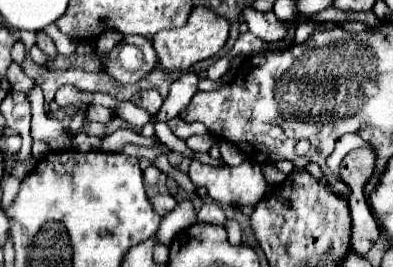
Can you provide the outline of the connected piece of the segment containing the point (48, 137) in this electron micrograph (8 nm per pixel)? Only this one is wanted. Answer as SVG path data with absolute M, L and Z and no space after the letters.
M35 85L31 91L27 91L27 99L31 103L31 137L35 141L45 141L49 144L49 151L61 151L63 147L71 147L71 139L63 133L63 125L51 117L47 117L43 107L43 91L39 85Z

